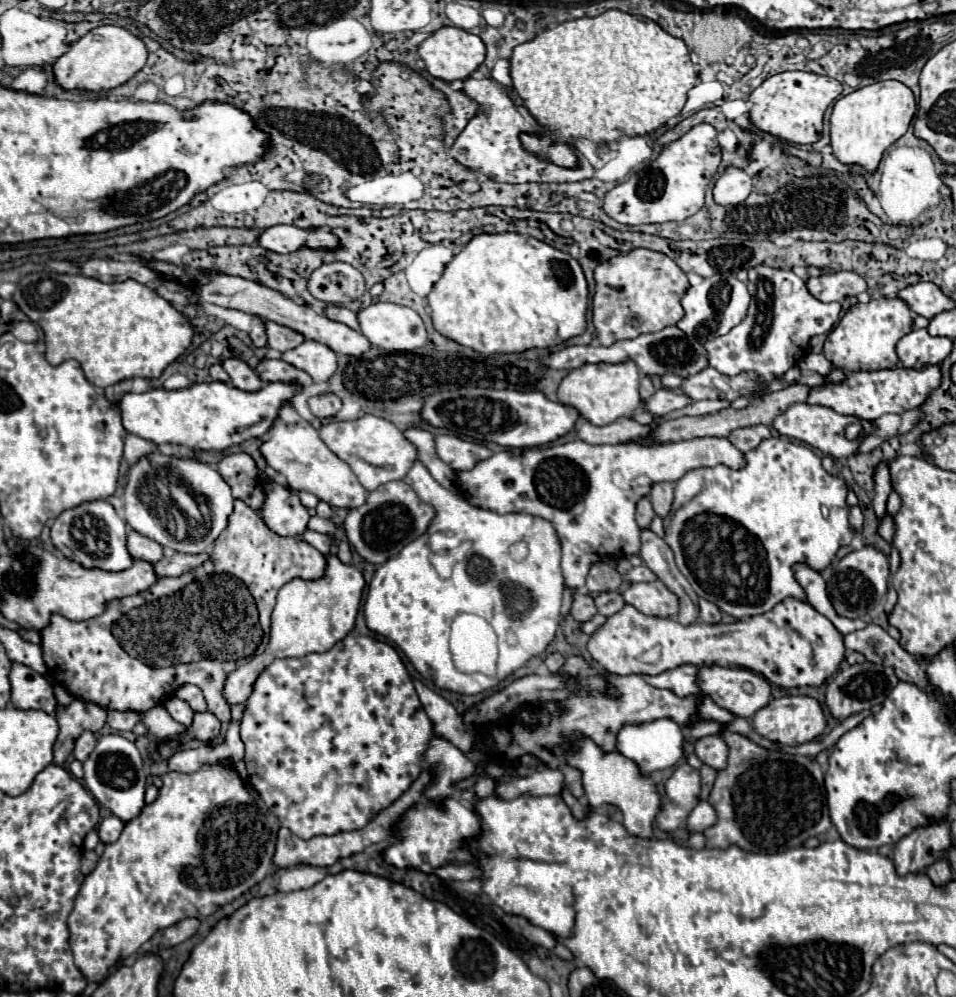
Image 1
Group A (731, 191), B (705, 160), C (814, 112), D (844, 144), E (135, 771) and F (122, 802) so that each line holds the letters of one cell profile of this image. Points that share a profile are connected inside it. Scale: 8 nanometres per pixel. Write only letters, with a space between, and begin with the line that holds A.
A
B
C
D
E F

